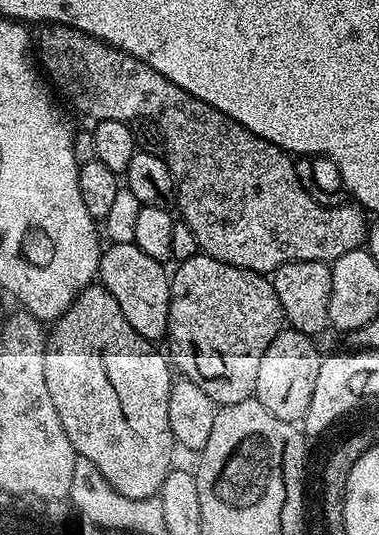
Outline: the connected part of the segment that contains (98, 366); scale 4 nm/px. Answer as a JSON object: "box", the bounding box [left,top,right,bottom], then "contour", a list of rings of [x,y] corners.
{"box":[45,283,175,501],"contour":[[[100,283],[88,285],[82,293],[78,293],[77,298],[71,303],[71,307],[67,307],[65,314],[52,322],[47,333],[45,350],[47,391],[51,391],[51,403],[55,403],[59,423],[63,423],[63,431],[67,431],[67,439],[71,439],[73,450],[77,452],[78,457],[85,457],[91,463],[95,463],[95,467],[99,467],[103,479],[107,479],[107,483],[111,483],[111,487],[115,487],[115,491],[119,495],[127,495],[127,499],[143,499],[145,501],[148,497],[158,496],[164,480],[167,479],[171,466],[174,464],[172,461],[175,442],[169,426],[169,396],[173,390],[175,377],[171,372],[171,365],[166,354],[162,350],[161,354],[157,348],[158,346],[154,342],[143,339],[143,335],[139,335],[139,331],[135,331],[135,327],[131,327],[131,323],[127,323],[123,310],[119,308],[119,303],[115,303],[115,295],[111,295],[111,291],[107,291],[105,286]]]}

